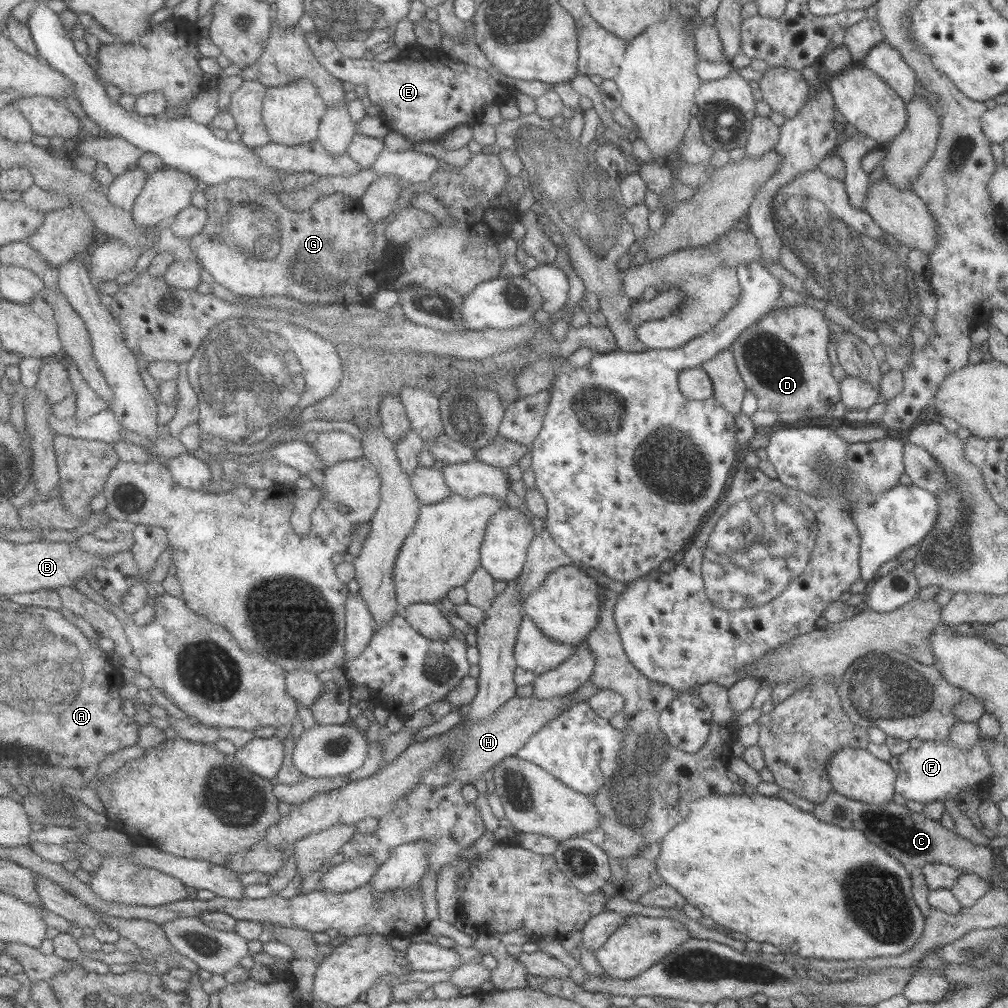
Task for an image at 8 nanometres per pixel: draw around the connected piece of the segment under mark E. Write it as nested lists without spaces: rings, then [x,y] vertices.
[[[317,30],[306,34],[307,40],[313,49],[314,55],[321,61],[321,64],[333,76],[350,82],[353,85],[366,86],[366,95],[373,105],[382,110],[382,118],[390,130],[395,130],[405,136],[411,144],[423,142],[437,142],[441,136],[453,131],[461,125],[474,125],[481,119],[486,106],[513,98],[515,84],[509,79],[497,81],[487,70],[477,68],[472,62],[469,64],[451,58],[451,55],[441,50],[427,50],[425,45],[419,46],[419,50],[407,54],[403,52],[399,57],[386,62],[378,62],[375,59],[359,59],[345,56],[338,47],[337,42],[330,37],[320,34]]]

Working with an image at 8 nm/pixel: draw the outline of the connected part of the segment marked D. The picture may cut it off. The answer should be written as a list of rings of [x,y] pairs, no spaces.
[[[793,306],[790,309],[777,309],[759,317],[753,325],[739,333],[728,346],[735,366],[745,389],[756,399],[756,410],[773,412],[800,412],[809,417],[823,416],[840,399],[837,380],[831,376],[831,367],[825,346],[829,342],[827,320],[814,307]]]

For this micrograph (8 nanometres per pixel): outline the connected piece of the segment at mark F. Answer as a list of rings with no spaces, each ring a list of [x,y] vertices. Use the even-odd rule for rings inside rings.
[[[977,738],[971,748],[957,748],[951,741],[925,740],[915,748],[898,755],[891,755],[886,762],[895,773],[894,792],[905,800],[914,800],[921,804],[955,798],[961,789],[973,787],[977,782],[990,778],[990,764],[987,760],[983,739]]]

